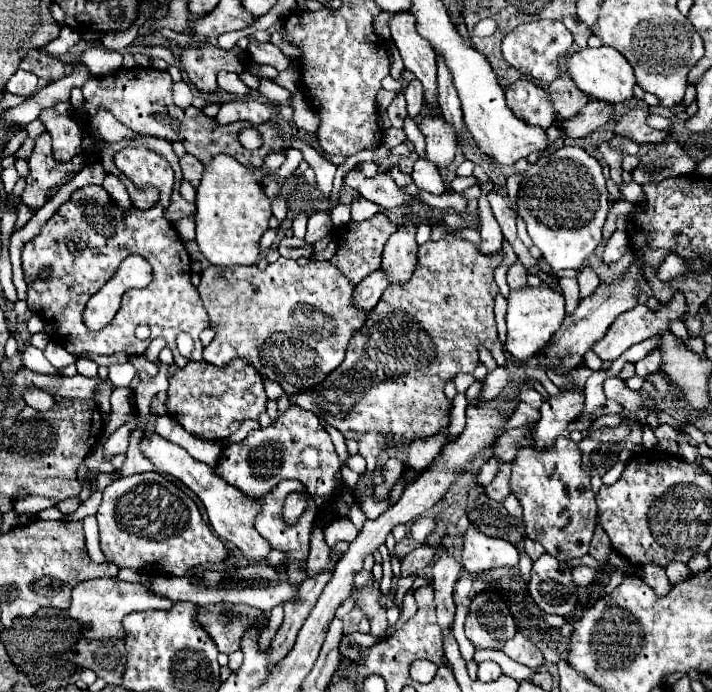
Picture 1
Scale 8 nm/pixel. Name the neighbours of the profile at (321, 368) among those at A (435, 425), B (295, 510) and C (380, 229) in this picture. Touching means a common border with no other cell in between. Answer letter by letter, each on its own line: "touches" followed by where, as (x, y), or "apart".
A: touches (340, 364)
B: apart
C: touches (342, 272)

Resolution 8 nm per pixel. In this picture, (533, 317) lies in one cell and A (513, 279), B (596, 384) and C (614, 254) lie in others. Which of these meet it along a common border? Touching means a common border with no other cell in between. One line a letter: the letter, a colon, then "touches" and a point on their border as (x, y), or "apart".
A: touches (519, 289)
B: apart
C: apart

